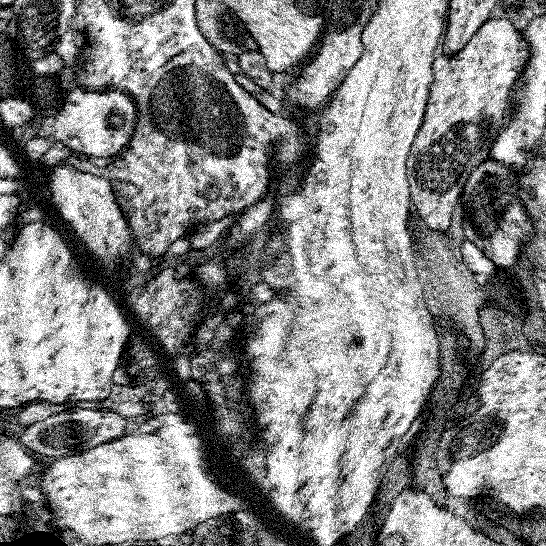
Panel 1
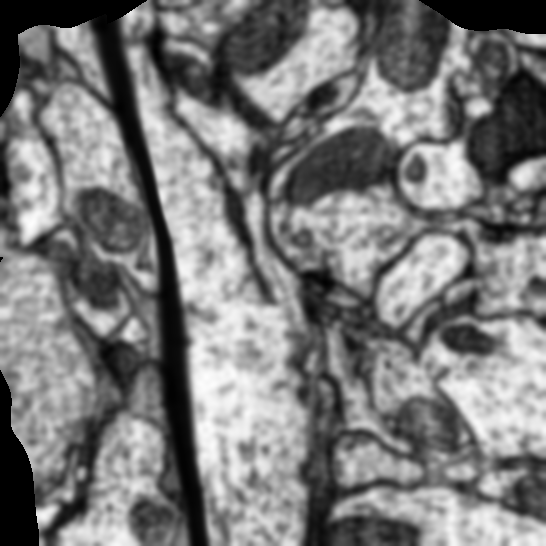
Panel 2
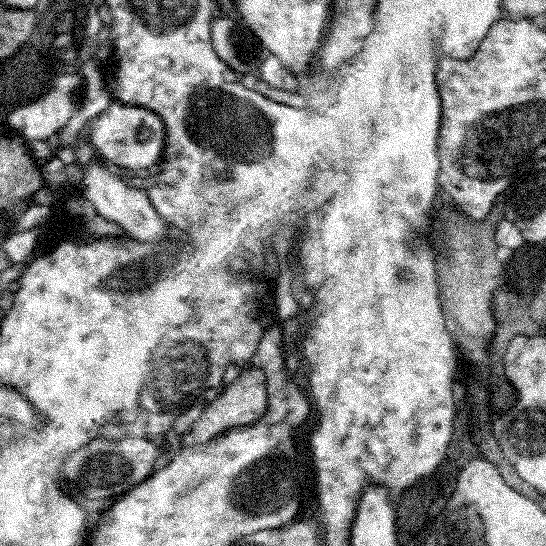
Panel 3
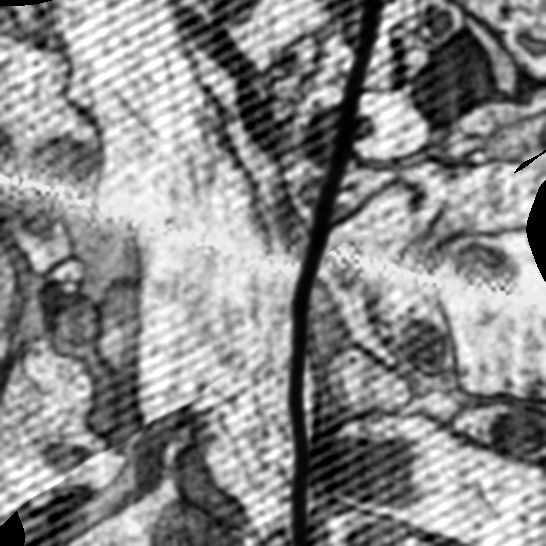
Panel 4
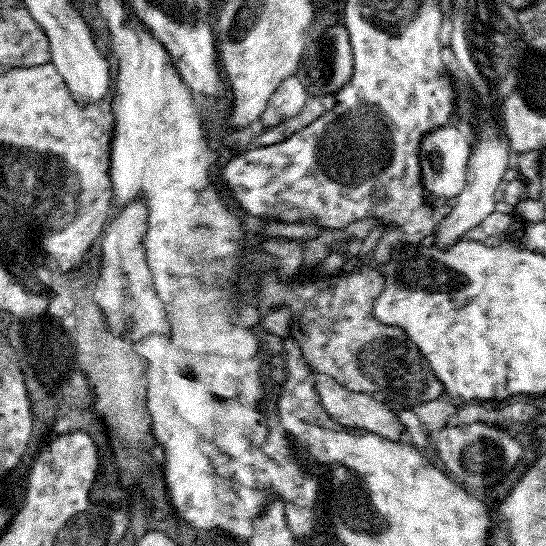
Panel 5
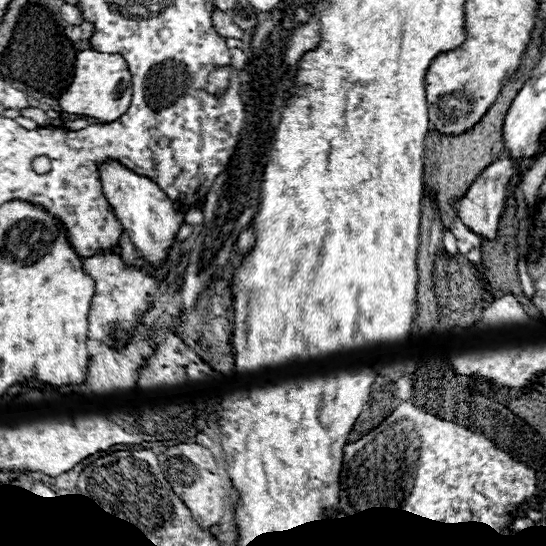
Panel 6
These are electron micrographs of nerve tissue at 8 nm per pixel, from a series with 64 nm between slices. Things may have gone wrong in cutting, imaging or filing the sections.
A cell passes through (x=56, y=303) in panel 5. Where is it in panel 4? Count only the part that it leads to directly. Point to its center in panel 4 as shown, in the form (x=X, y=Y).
(x=72, y=271)

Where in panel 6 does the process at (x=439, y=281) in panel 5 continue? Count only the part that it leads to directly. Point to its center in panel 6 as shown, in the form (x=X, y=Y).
(x=1, y=291)

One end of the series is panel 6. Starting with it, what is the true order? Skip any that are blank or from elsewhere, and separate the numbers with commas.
6, 4, 2, 1, 3, 5

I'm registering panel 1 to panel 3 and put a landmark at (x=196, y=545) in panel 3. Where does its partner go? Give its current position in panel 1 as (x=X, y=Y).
(x=177, y=510)

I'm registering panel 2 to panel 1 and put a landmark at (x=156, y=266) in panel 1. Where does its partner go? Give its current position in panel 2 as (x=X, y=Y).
(x=359, y=308)

